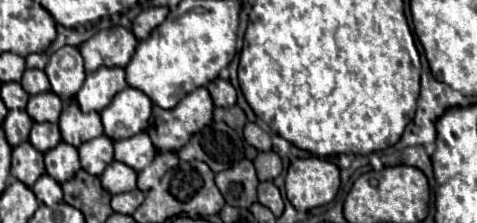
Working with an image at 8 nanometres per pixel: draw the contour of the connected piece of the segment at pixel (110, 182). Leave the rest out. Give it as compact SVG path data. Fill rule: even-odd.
M113 161L107 165L107 169L101 175L101 185L111 193L125 193L137 187L137 173L129 165L123 165L121 161Z

